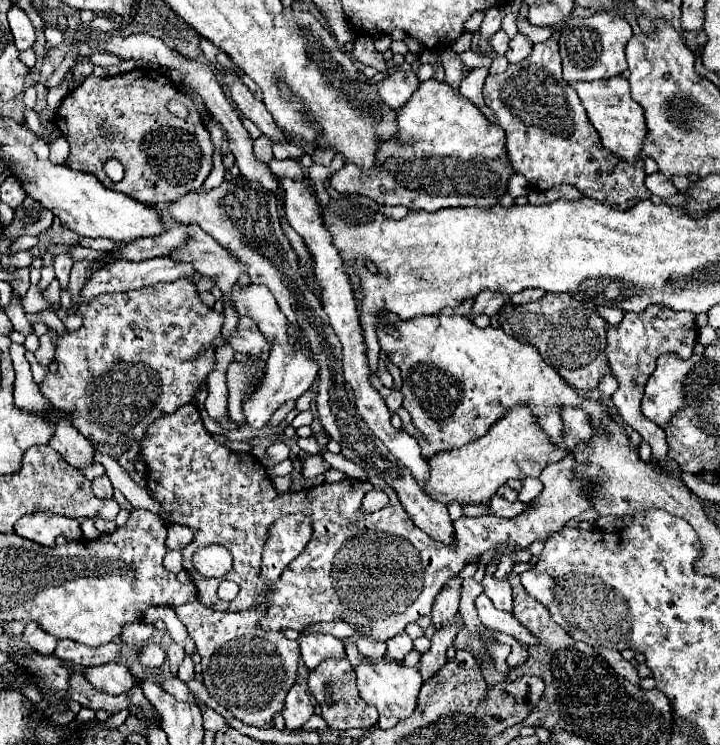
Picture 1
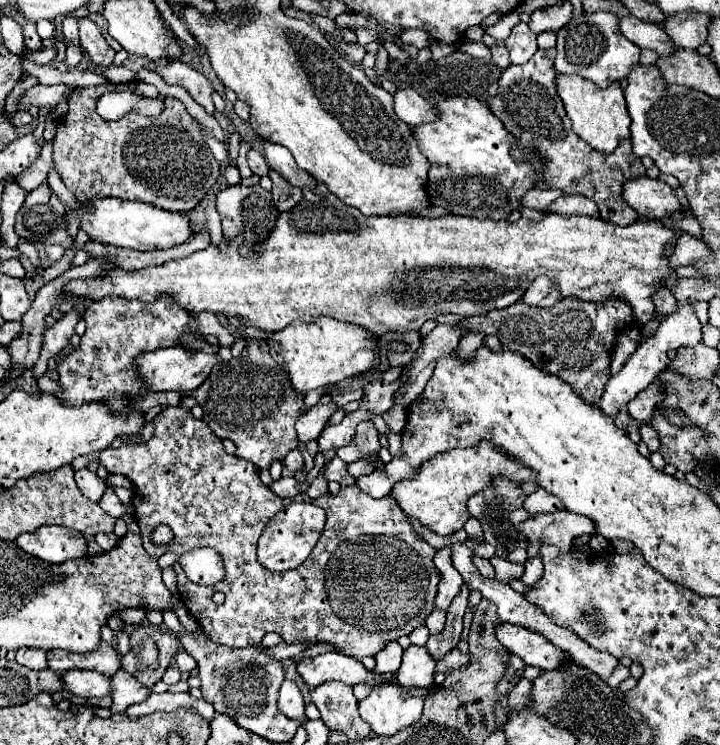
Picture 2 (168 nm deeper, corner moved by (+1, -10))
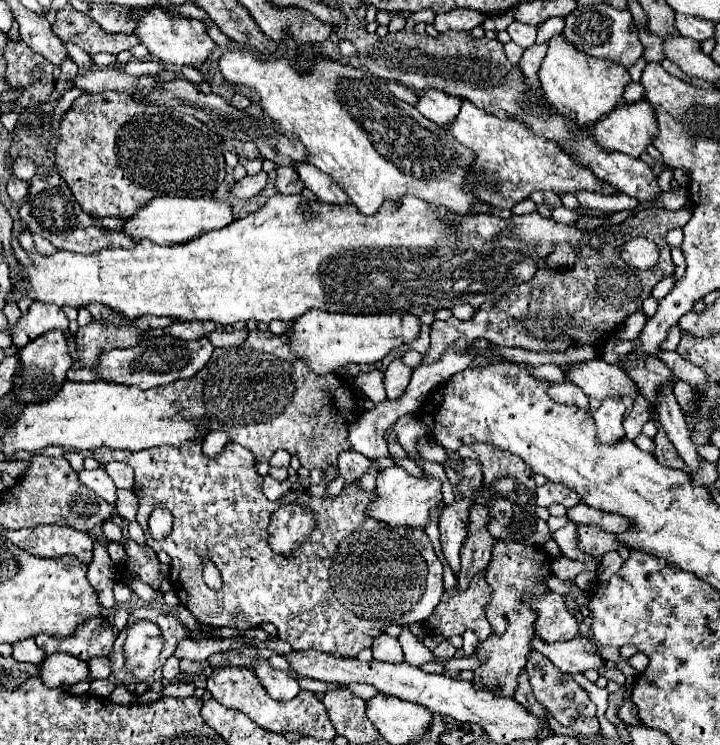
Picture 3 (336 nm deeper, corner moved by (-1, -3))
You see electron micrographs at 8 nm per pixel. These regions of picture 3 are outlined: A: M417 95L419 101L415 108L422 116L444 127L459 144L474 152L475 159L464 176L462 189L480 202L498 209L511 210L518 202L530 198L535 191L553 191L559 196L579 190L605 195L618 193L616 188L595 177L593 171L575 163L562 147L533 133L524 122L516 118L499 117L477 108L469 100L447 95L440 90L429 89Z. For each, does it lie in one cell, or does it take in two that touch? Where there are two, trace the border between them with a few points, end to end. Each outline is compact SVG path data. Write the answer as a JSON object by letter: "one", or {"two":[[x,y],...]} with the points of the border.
{"A":{"two":[[462,99],[458,114],[444,127]]}}

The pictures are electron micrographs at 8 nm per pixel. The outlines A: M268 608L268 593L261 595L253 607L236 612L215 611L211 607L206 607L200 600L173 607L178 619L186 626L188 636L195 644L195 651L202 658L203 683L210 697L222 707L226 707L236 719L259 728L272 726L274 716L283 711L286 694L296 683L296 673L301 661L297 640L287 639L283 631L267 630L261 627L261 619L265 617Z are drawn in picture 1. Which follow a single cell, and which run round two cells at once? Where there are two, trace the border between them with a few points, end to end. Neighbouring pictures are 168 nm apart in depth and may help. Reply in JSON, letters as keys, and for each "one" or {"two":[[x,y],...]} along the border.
{"A":"one"}

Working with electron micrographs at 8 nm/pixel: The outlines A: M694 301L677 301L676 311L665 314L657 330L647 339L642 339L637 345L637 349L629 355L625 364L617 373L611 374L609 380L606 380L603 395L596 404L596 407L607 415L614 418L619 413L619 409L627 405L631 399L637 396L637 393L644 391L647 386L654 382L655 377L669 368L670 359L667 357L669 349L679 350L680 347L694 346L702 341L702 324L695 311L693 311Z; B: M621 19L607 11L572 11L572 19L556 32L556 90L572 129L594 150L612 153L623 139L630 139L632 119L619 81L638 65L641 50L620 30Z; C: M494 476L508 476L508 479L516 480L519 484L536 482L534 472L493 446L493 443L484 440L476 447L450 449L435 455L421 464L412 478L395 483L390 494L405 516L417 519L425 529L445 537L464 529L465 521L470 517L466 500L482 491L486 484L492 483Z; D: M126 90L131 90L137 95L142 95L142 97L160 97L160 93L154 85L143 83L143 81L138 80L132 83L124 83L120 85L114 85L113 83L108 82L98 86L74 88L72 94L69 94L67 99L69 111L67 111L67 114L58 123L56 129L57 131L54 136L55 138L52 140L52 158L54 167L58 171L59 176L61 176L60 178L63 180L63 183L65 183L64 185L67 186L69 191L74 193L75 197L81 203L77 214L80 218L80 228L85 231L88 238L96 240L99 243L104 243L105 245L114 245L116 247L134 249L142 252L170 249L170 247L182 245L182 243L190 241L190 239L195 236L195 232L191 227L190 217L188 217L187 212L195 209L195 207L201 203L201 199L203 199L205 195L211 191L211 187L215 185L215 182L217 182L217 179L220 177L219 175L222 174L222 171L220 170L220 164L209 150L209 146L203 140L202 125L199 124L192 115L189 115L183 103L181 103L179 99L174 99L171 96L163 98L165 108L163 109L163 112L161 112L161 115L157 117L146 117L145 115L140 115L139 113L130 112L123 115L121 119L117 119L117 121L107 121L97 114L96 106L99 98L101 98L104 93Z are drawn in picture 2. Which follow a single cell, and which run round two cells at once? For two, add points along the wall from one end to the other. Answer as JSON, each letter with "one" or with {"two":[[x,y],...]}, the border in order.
{"A":"one","B":{"two":[[556,74],[580,74],[603,88],[614,80],[618,82]]},"C":"one","D":{"two":[[81,204],[89,205],[96,198],[114,196],[141,200],[166,210],[186,213]]}}

